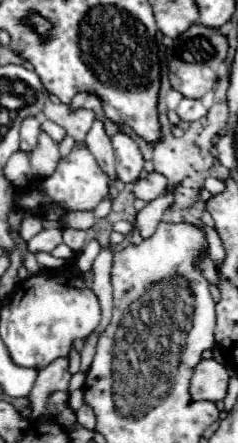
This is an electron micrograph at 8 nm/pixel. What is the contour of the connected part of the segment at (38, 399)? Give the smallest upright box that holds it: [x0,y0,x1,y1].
[29,358,71,422]

